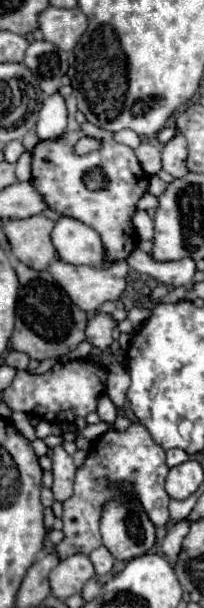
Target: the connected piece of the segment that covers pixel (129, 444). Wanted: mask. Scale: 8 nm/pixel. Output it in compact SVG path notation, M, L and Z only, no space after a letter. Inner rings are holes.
M130 424L128 430L124 432L108 430L100 438L92 440L90 452L82 468L78 468L76 472L74 494L64 502L64 514L62 514L64 538L60 544L56 544L56 556L64 560L72 554L90 554L92 550L102 546L100 516L104 504L116 496L136 498L154 526L166 526L166 522L170 520L168 514L170 496L162 486L162 470L168 470L166 454L152 440L150 432L142 424Z

